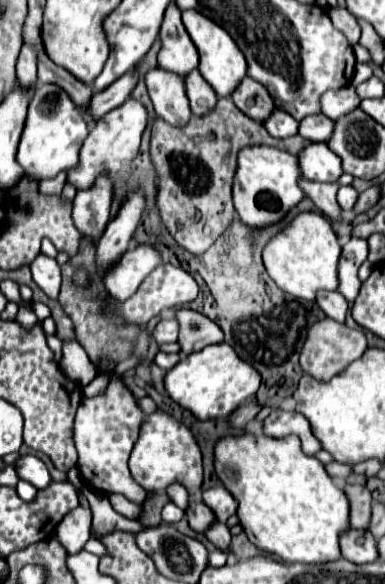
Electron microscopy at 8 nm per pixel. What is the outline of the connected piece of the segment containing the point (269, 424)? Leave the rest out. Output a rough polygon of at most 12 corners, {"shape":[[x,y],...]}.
{"shape":[[276,408],[264,420],[264,434],[296,434],[302,450],[314,456],[322,446],[308,420],[298,412]]}

